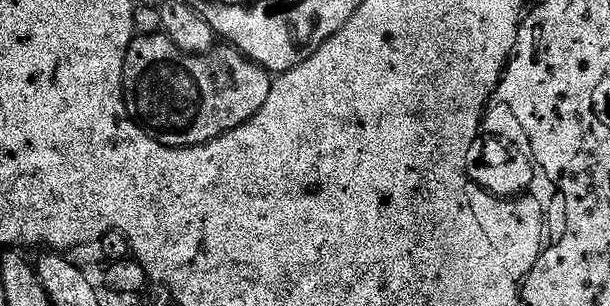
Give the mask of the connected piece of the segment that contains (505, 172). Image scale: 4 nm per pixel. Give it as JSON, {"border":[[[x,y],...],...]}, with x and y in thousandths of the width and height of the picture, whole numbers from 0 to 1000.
{"border":[[[838,389],[813,405],[808,422],[807,474],[800,474],[787,500],[795,451],[784,444],[767,484],[764,520],[764,598],[774,598],[784,611],[787,631],[797,644],[816,657],[816,663],[841,660],[844,654],[866,657],[866,578],[898,578],[897,552],[885,539],[877,477],[866,428],[843,405]]]}

